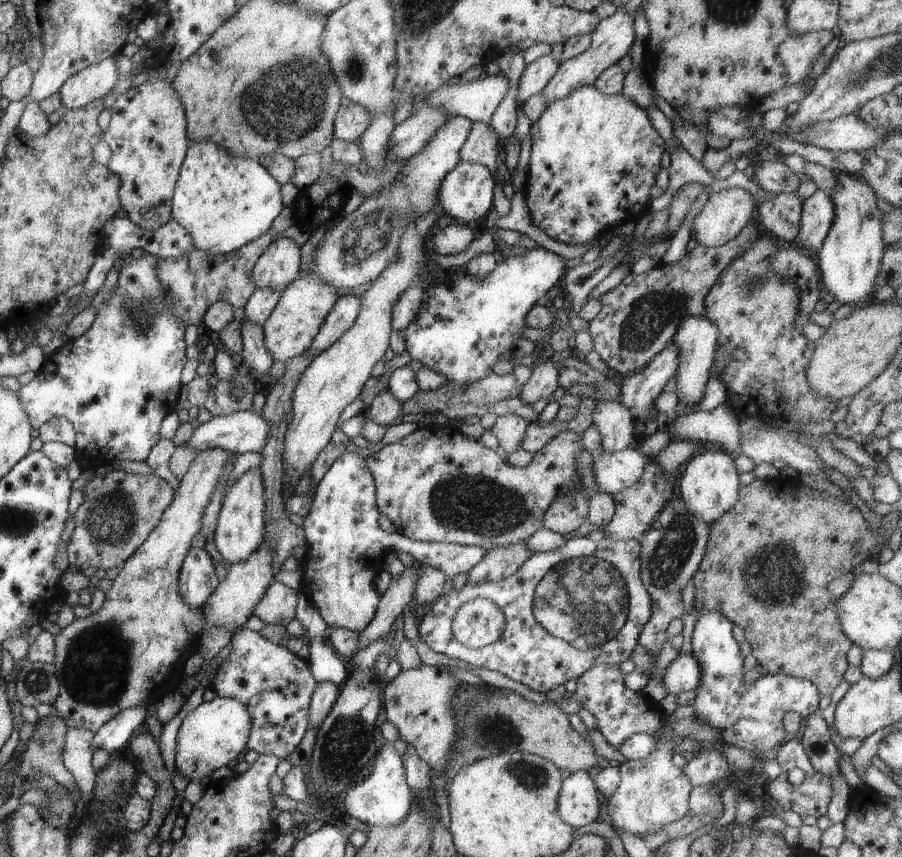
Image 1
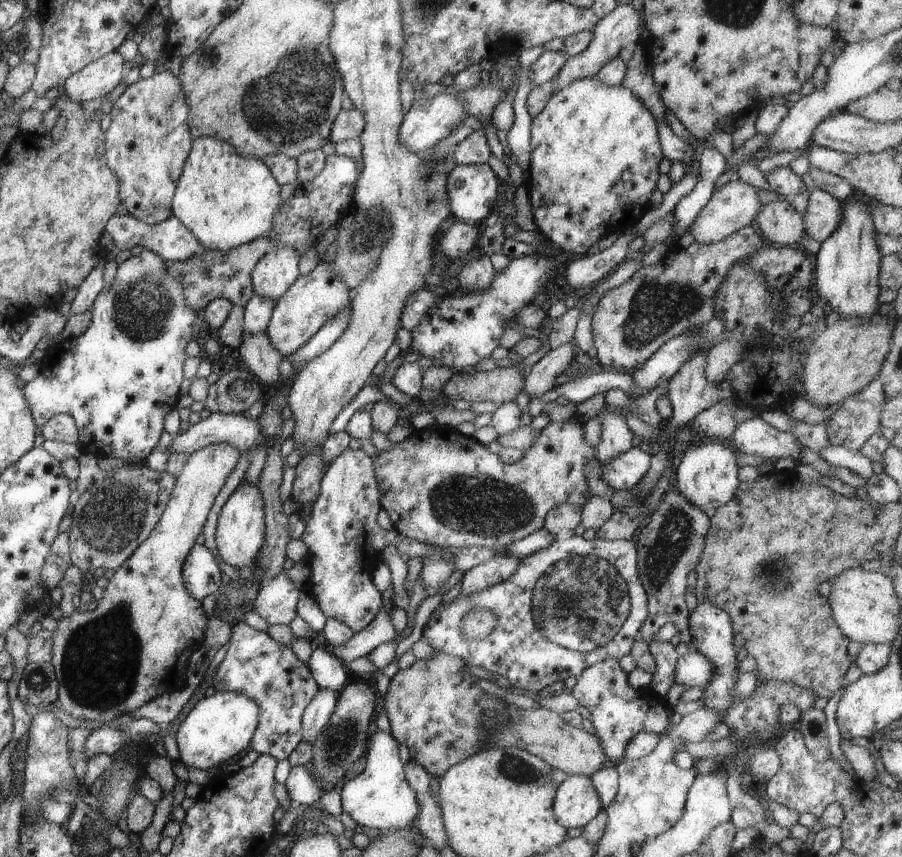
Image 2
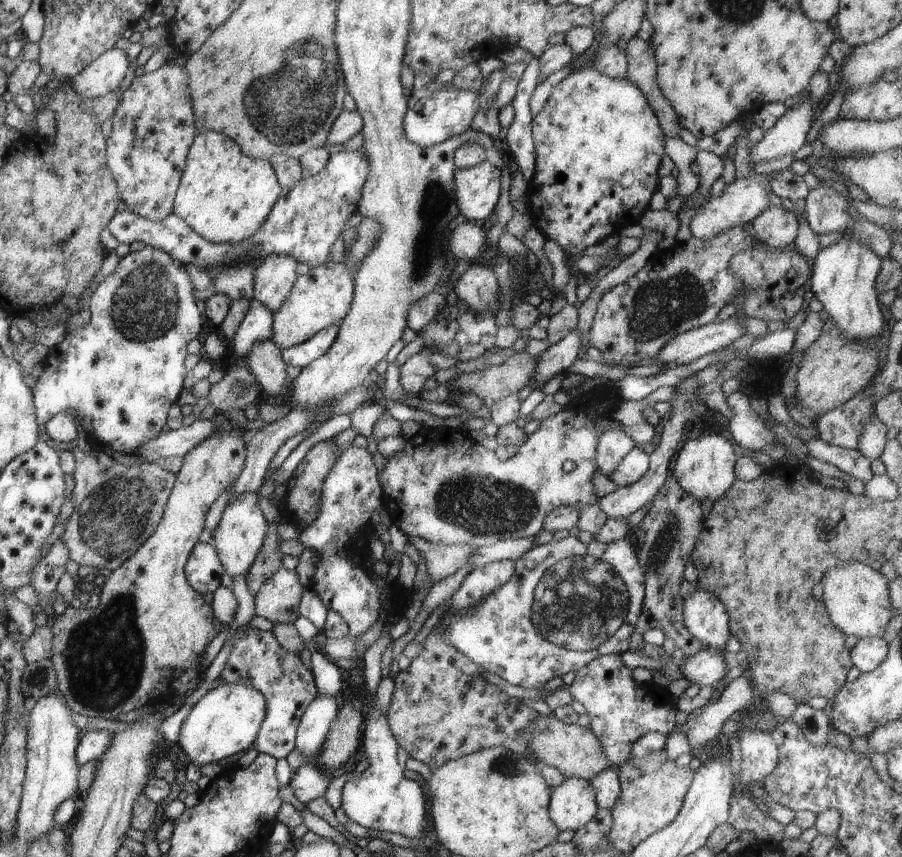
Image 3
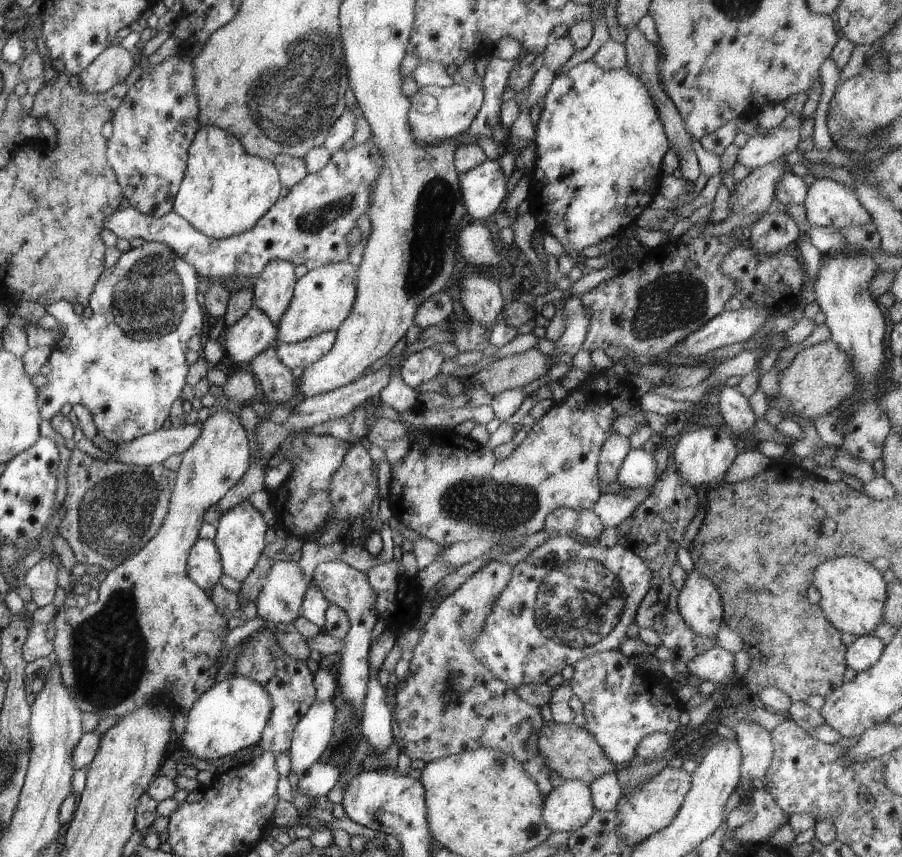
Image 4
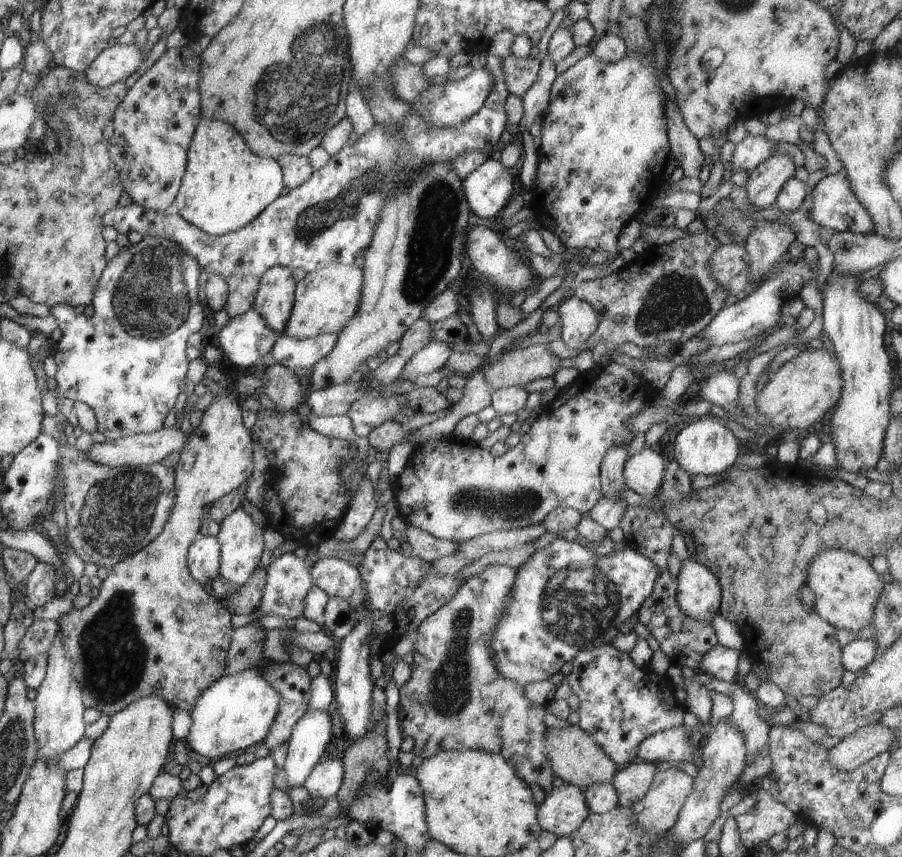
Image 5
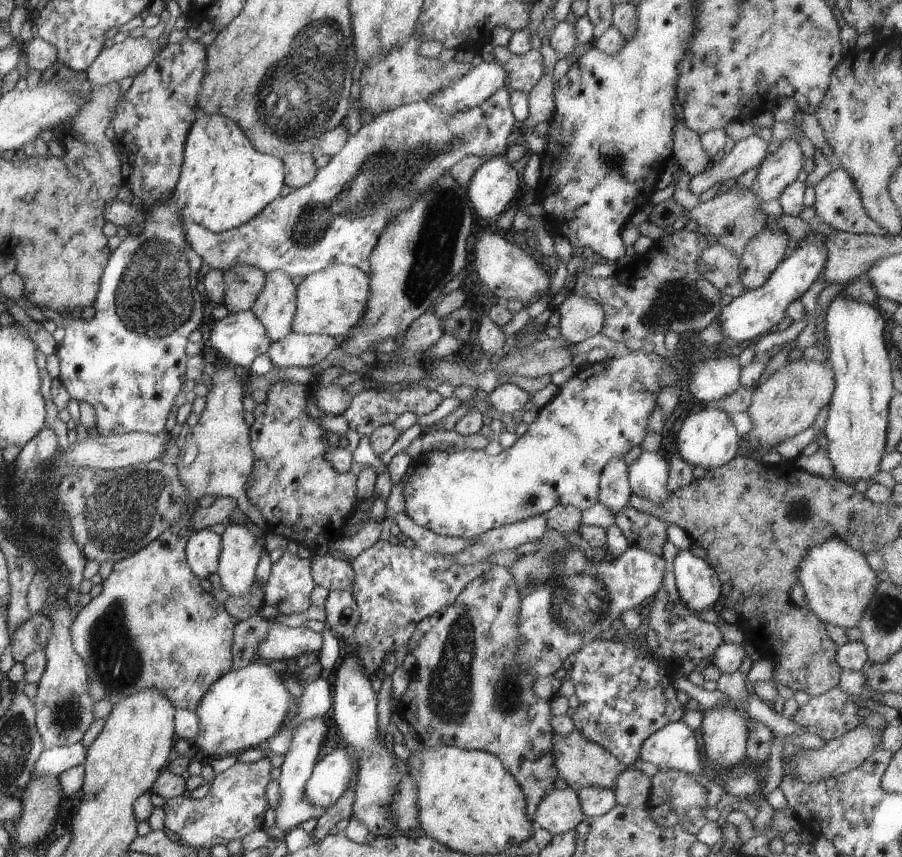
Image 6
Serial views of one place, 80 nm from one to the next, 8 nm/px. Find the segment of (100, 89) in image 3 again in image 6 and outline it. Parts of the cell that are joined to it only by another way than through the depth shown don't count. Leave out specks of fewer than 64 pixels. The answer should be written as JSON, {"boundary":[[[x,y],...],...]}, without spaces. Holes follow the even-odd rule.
{"boundary":[[[162,36],[150,43],[146,37],[128,37],[111,48],[103,48],[95,62],[85,70],[87,79],[103,87],[110,83],[120,83],[129,76],[135,77],[155,59],[159,42],[165,41]]]}

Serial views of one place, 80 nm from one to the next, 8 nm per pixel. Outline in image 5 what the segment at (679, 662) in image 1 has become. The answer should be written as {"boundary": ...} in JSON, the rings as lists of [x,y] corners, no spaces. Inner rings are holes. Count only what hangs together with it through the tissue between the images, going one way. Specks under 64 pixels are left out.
{"boundary":[[[718,643],[700,659],[697,672],[706,672],[714,679],[734,683],[738,680],[737,664],[741,653],[737,650],[726,648]]]}

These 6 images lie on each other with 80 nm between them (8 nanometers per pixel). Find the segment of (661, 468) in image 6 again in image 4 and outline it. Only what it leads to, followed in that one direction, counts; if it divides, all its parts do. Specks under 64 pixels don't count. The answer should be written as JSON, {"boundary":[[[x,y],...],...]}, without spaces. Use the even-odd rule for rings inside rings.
{"boundary":[[[631,449],[618,472],[617,482],[619,482],[624,489],[628,490],[634,490],[634,488],[648,488],[648,486],[652,486],[652,484],[655,484],[659,479],[656,470],[658,470],[658,464],[656,464],[656,458],[654,458],[653,454],[642,449]]]}

